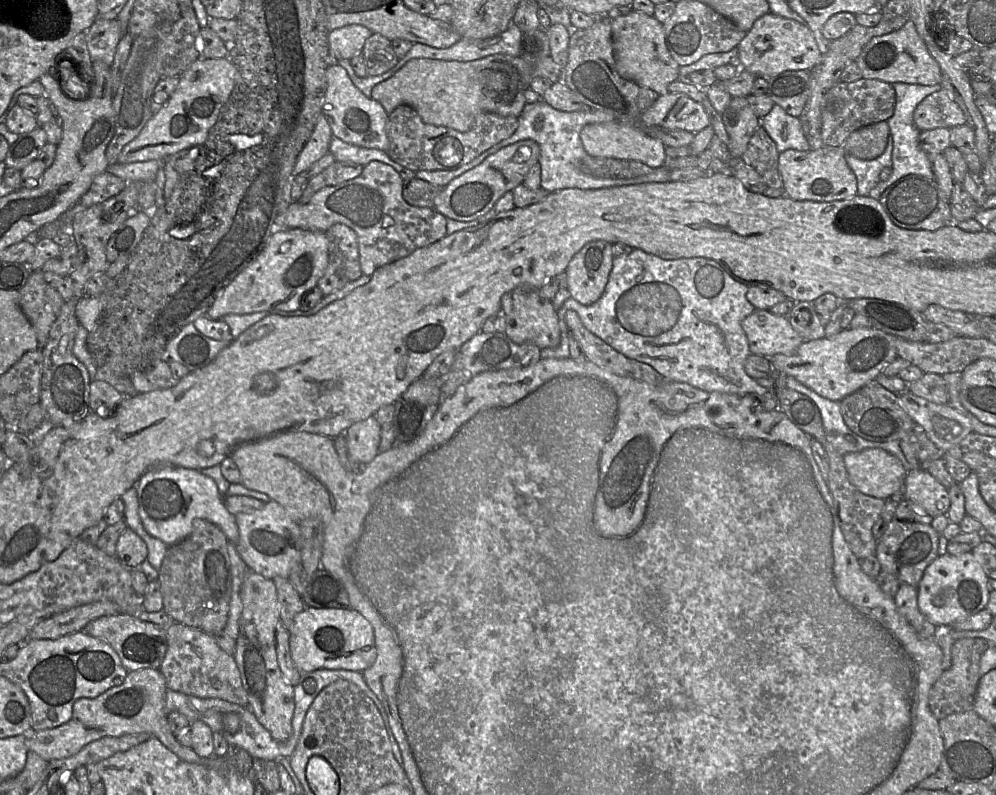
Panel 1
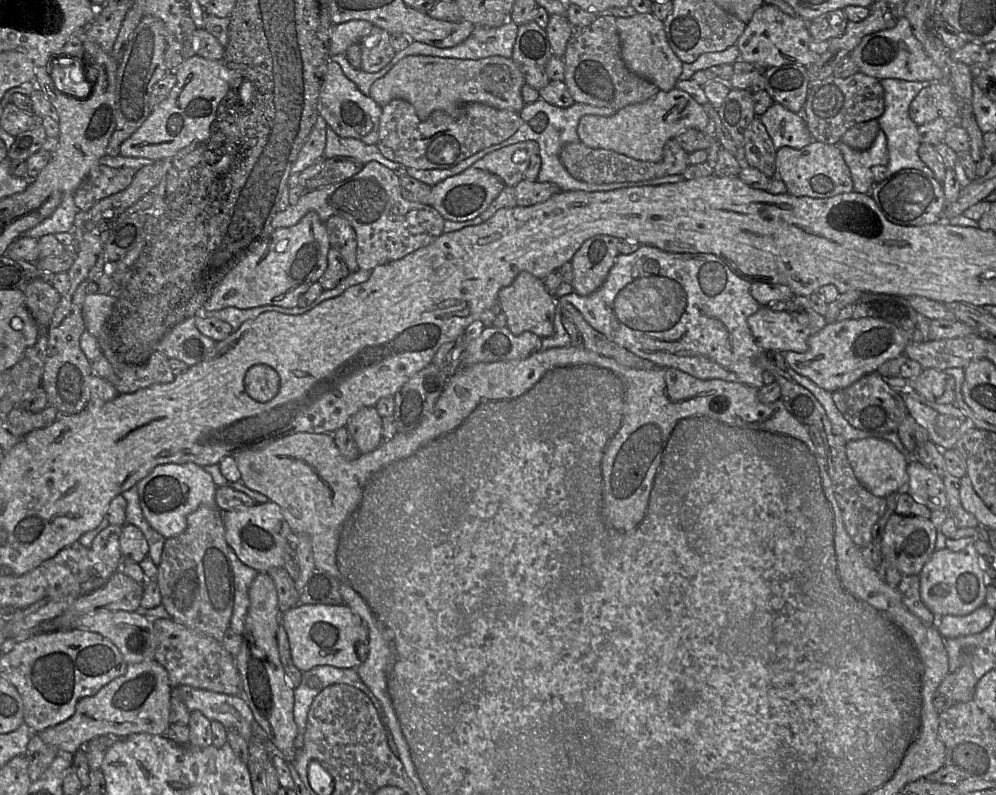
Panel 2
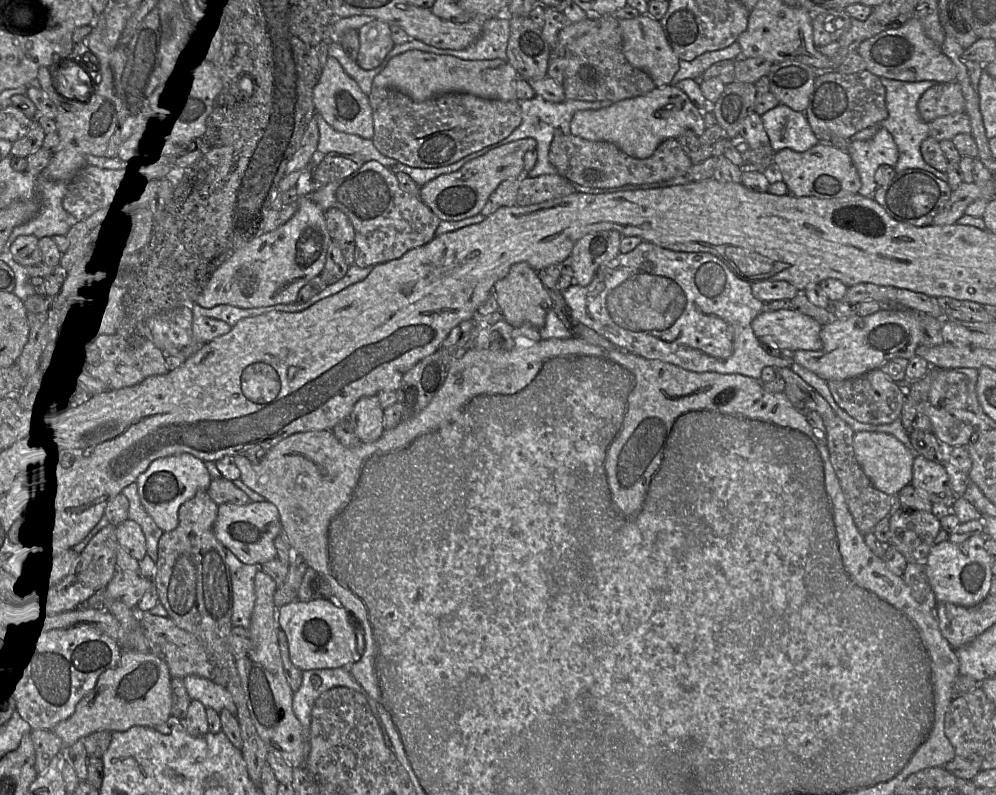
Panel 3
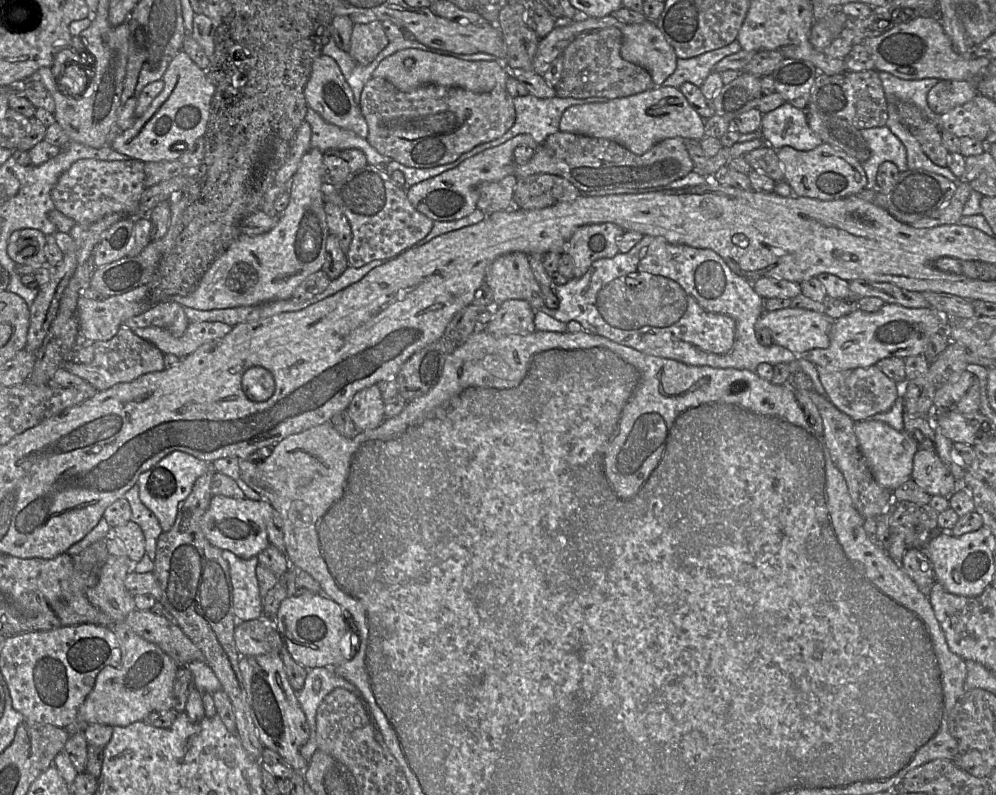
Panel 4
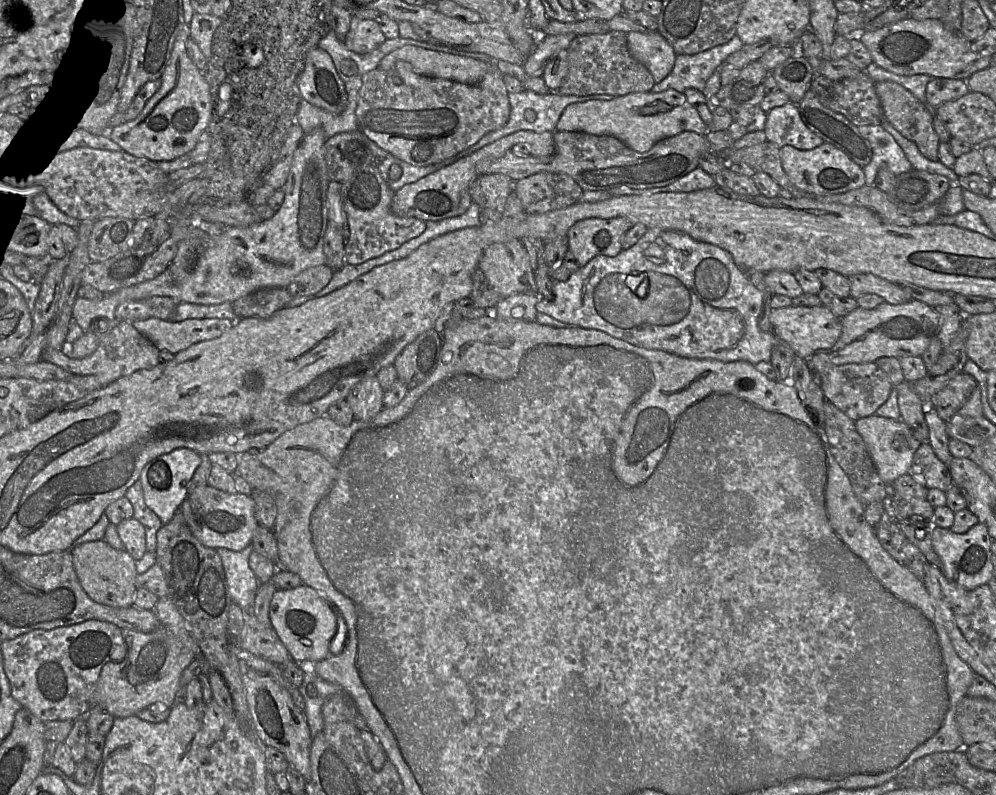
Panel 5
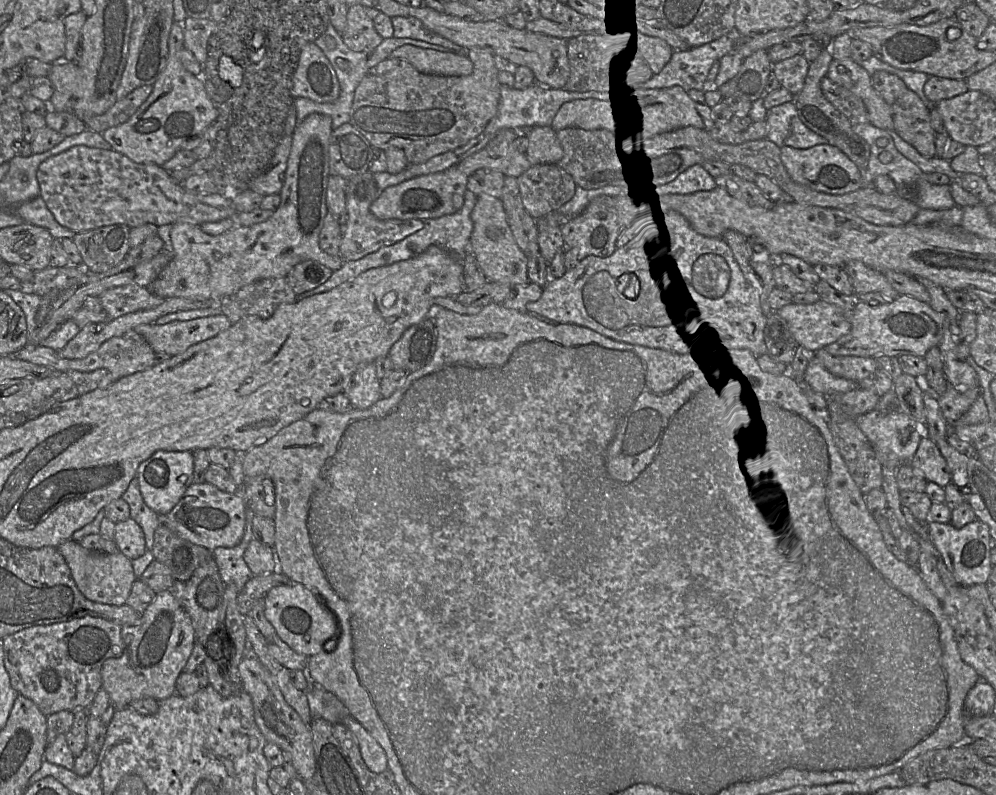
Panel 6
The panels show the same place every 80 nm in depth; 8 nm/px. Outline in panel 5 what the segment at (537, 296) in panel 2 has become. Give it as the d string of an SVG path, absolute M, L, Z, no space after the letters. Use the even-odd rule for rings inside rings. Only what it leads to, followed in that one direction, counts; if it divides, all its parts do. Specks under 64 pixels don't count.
M520 240L487 247L478 268L484 273L489 287L502 298L515 294L538 294L534 272Z

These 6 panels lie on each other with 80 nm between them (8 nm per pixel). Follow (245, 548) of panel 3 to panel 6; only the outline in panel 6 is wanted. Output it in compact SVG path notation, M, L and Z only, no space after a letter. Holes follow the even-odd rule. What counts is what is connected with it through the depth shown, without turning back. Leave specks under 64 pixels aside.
M207 482L192 483L162 522L181 538L211 551L217 547L231 548L240 543L245 532L246 501L239 492L227 493Z

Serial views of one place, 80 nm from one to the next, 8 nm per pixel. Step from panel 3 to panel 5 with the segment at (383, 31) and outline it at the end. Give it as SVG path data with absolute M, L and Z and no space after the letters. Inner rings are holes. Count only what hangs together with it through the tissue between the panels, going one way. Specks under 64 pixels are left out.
M352 15L344 43L349 50L355 53L367 54L378 48L386 39L375 20L361 19Z

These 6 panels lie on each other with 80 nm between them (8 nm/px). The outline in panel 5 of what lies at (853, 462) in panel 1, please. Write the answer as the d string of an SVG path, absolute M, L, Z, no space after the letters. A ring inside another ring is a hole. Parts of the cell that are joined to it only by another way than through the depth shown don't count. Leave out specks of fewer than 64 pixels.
M871 415L856 420L855 426L885 484L890 485L899 476L910 473L913 455L921 443L913 437L907 424L902 420Z

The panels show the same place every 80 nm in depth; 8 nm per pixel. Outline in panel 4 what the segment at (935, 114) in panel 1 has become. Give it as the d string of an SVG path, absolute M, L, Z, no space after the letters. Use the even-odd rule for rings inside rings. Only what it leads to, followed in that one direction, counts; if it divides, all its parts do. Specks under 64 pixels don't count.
M940 80L927 93L927 103L936 114L969 102L977 94L975 81Z

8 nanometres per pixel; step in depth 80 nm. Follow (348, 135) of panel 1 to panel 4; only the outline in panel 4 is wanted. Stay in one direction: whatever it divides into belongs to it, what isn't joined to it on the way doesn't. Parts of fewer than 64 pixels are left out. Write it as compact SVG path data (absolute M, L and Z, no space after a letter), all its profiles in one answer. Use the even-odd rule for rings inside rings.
M322 54L314 60L309 80L304 87L304 96L308 107L315 110L325 121L353 131L362 138L368 136L367 122L360 105L355 101L350 85L332 57Z

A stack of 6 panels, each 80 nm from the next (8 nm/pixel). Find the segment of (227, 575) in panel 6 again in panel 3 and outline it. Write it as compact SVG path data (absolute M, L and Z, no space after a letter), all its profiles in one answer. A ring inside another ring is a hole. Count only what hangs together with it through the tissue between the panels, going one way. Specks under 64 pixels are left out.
M229 550L226 551L226 560L232 576L232 625L249 629L256 601L255 575L260 565L245 564Z

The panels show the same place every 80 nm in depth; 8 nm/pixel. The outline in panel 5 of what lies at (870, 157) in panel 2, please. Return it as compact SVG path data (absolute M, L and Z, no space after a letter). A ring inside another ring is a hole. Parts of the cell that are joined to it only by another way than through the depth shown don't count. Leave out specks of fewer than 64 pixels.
M882 125L859 126L858 131L872 147L872 159L863 167L865 183L873 186L877 172L887 168L896 176L912 170L904 151Z

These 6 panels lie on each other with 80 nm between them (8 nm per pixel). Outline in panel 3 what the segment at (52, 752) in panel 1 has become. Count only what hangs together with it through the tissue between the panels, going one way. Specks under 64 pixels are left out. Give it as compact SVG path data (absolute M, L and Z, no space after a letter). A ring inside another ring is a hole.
M114 600L110 604L107 611L110 612L117 619L117 621L119 622L119 626L120 626L119 636L118 636L118 644L120 645L120 647L122 649L120 665L117 668L108 669L108 670L104 671L98 677L95 687L88 694L86 694L80 700L80 702L78 702L78 704L76 705L76 708L75 708L75 712L72 714L72 716L62 722L60 722L59 724L55 725L51 729L61 739L61 741L64 745L64 753L65 753L66 748L73 745L78 740L81 740L84 737L90 735L93 732L103 731L103 730L107 730L110 732L123 732L123 731L130 729L133 726L146 726L146 727L151 727L151 728L155 729L158 725L165 723L167 721L167 719L171 716L171 706L172 706L171 679L172 679L172 677L170 675L170 671L169 671L167 664L162 659L160 659L158 656L153 654L152 652L139 652L139 651L133 650L130 647L131 633L133 633L133 631L136 628L139 628L139 617L137 616L137 610L129 608L126 604L124 604L123 602L121 602L119 600Z

